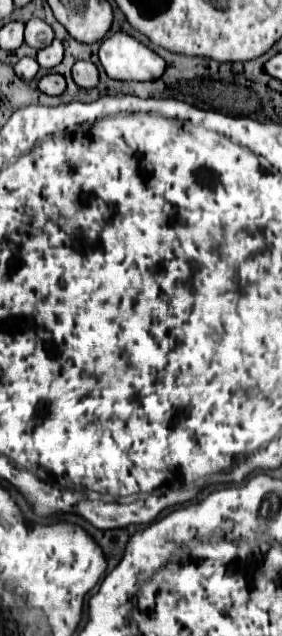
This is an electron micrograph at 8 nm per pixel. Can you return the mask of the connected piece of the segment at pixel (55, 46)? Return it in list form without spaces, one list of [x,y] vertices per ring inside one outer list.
[[[54,40],[52,46],[46,46],[42,50],[38,50],[38,64],[40,68],[54,68],[62,62],[62,54],[64,54],[64,48],[62,48],[62,42],[60,40]]]

